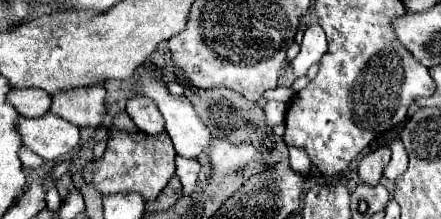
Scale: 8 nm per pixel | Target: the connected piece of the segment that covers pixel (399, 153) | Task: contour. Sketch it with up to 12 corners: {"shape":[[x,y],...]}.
{"shape":[[390,144],[392,160],[384,170],[388,180],[396,180],[408,168],[404,144]]}

